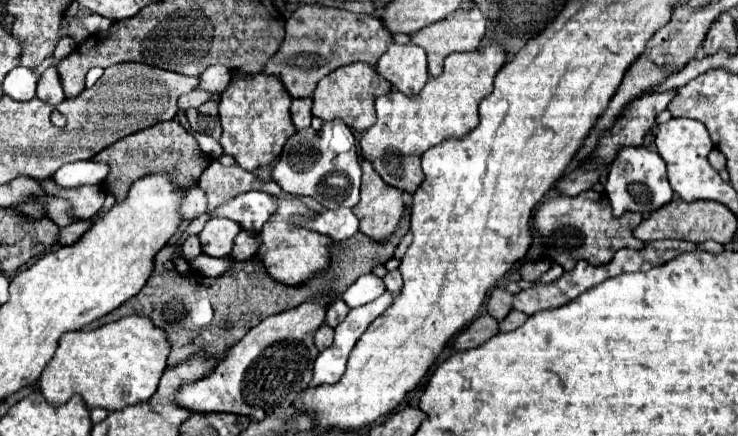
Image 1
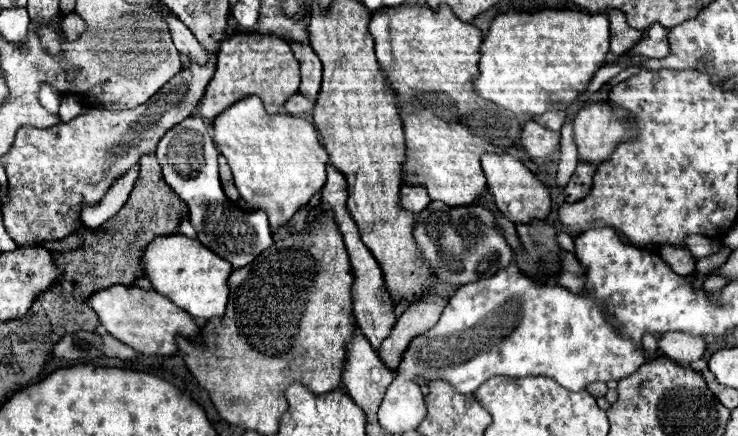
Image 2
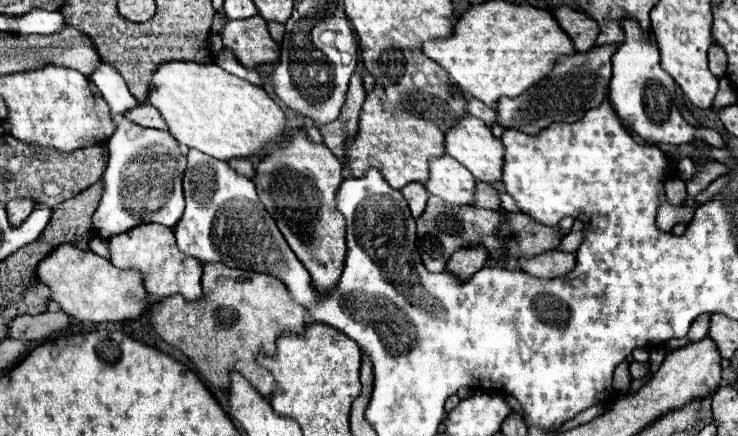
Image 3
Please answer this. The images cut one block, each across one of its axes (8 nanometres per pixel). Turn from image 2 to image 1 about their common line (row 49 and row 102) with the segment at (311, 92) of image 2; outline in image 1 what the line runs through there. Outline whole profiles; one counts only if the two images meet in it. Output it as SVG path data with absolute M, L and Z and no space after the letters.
M300 98L300 100L292 100L292 106L290 106L290 114L292 114L292 124L294 128L300 132L304 128L310 126L310 120L312 120L312 104L310 104L312 98Z

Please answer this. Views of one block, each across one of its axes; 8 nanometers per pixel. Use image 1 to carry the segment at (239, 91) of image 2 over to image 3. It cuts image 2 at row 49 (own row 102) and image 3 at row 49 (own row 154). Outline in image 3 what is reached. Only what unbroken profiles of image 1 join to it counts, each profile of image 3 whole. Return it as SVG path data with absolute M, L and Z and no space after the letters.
M260 16L246 20L228 20L222 32L222 40L246 68L278 62L280 50L268 34L266 20Z

